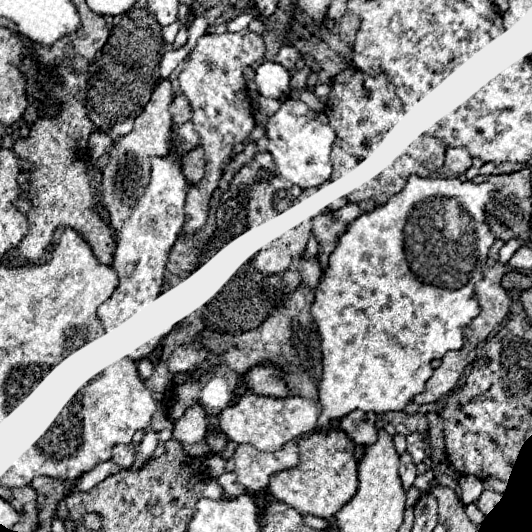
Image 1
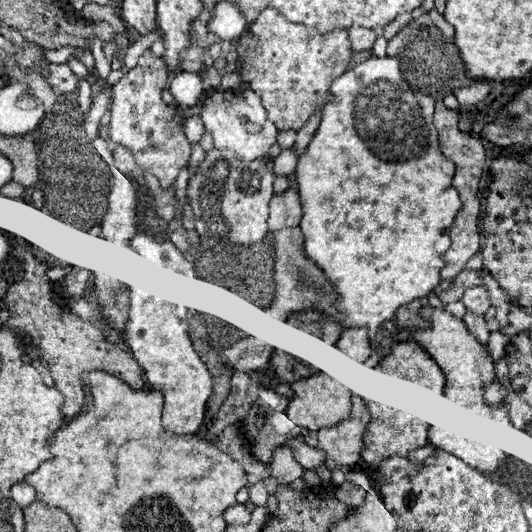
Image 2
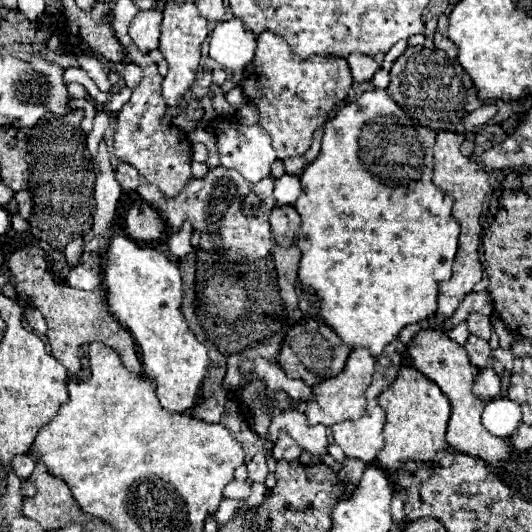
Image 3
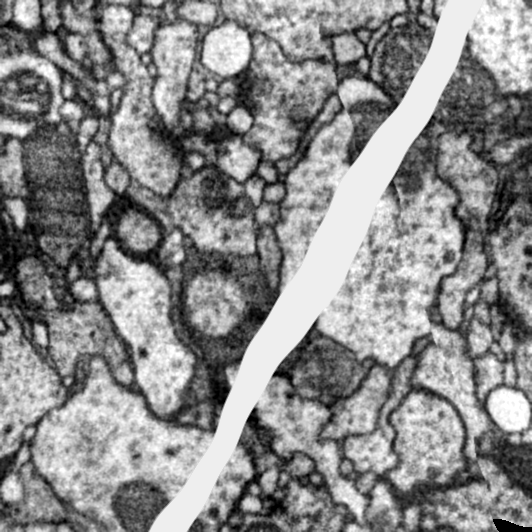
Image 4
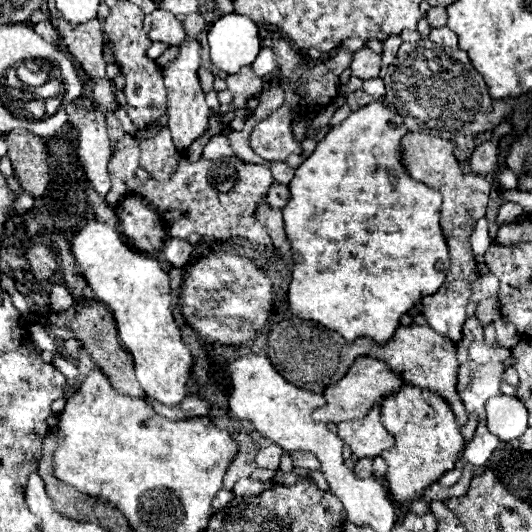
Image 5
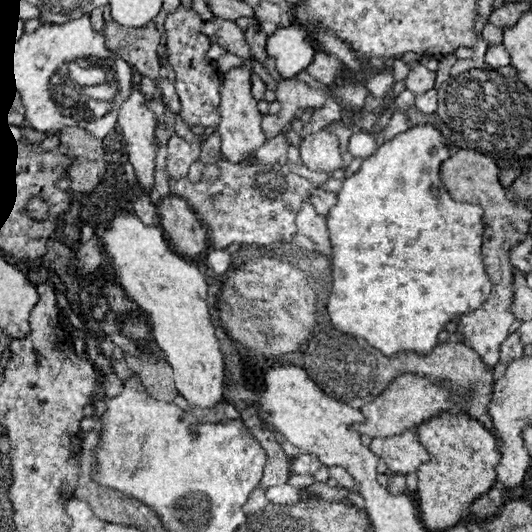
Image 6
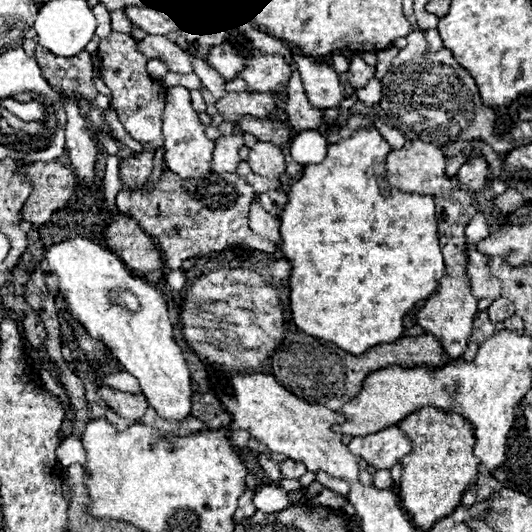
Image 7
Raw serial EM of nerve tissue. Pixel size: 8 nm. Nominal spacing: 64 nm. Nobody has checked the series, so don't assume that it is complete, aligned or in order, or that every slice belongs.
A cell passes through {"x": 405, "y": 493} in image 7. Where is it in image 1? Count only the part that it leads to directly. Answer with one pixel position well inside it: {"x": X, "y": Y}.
{"x": 325, "y": 481}

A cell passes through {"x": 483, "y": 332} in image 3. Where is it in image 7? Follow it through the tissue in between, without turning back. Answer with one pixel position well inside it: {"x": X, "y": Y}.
{"x": 502, "y": 309}

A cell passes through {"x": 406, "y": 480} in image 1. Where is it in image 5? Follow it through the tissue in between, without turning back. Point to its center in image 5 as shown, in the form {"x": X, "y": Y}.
{"x": 473, "y": 331}

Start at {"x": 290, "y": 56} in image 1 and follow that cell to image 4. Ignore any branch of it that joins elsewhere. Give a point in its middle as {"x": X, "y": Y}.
{"x": 196, "y": 88}

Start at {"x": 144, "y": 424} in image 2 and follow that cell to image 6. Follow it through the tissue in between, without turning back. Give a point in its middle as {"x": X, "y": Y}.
{"x": 197, "y": 477}

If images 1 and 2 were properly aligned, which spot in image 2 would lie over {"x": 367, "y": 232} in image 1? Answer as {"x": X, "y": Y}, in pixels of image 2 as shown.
{"x": 324, "y": 151}

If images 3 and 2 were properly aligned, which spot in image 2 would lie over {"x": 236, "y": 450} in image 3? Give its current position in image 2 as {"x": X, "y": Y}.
{"x": 240, "y": 473}

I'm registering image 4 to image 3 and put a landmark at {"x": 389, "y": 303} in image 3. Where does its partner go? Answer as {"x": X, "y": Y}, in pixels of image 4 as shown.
{"x": 405, "y": 321}

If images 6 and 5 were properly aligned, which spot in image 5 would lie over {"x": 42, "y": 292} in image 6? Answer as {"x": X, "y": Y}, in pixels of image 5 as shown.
{"x": 1, "y": 295}

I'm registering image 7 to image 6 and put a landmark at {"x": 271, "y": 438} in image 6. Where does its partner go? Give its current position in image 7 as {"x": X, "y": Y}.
{"x": 249, "y": 448}

